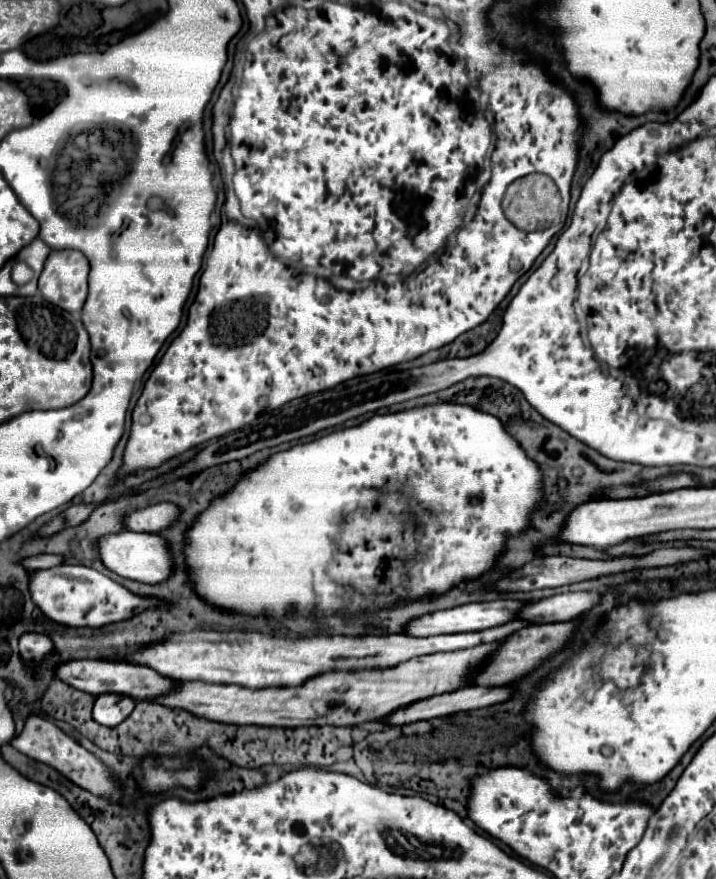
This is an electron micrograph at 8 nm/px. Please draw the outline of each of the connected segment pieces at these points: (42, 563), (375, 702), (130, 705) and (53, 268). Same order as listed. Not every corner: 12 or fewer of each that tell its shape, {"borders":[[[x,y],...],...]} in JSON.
{"borders":[[[55,554],[29,556],[21,562],[27,570],[53,568],[63,564]],[[491,646],[301,686],[177,684],[153,704],[235,726],[355,726],[463,688]],[[102,694],[93,704],[93,720],[115,728],[131,714],[135,700]],[[53,250],[39,276],[41,296],[79,312],[89,262]]]}

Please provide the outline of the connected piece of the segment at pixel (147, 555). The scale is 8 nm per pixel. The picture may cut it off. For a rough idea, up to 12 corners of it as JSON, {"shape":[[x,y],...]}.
{"shape":[[105,534],[99,558],[117,576],[159,584],[173,572],[163,536]]}

